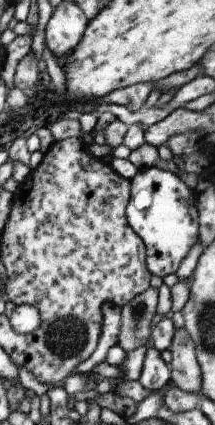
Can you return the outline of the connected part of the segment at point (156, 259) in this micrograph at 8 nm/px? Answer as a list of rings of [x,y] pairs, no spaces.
[[[156,167],[138,169],[131,181],[130,201],[126,206],[129,226],[146,246],[147,266],[155,276],[176,274],[181,261],[198,242],[199,213],[197,193],[170,171]]]

